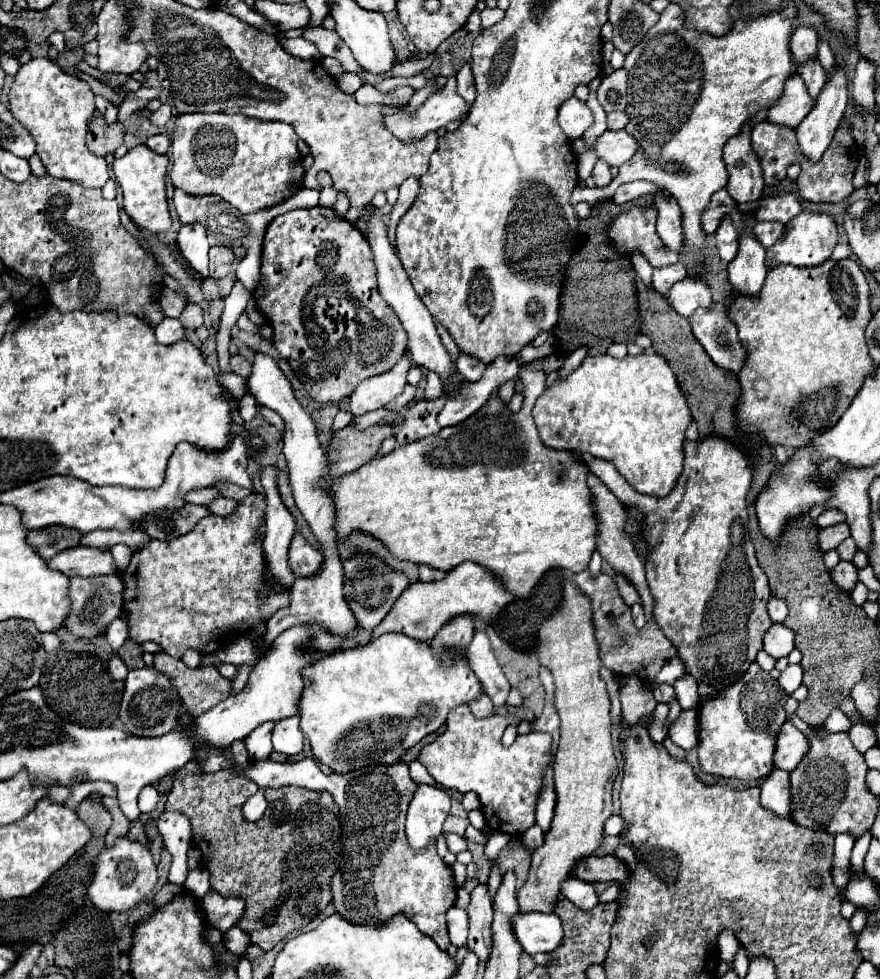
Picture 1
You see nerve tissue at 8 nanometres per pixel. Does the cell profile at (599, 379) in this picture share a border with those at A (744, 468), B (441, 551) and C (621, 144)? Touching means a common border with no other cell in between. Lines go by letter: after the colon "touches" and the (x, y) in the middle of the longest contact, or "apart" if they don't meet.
A: touches (626, 478)
B: touches (539, 432)
C: apart

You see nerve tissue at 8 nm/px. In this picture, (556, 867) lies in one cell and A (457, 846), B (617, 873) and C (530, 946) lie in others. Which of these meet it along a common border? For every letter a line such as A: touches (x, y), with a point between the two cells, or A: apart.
A: apart
B: touches (577, 862)
C: touches (535, 911)

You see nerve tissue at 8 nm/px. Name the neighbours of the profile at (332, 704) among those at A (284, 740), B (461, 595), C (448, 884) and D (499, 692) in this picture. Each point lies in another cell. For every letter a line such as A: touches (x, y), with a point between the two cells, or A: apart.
A: touches (300, 728)
B: touches (404, 635)
C: touches (366, 765)
D: touches (473, 672)

